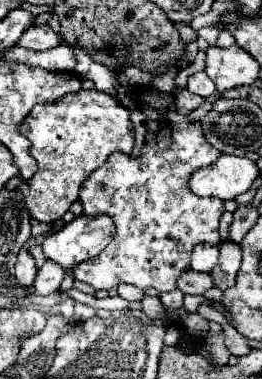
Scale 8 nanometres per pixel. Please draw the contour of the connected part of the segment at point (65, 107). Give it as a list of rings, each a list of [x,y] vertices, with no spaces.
[[[91,89],[67,93],[55,103],[35,105],[21,123],[21,133],[31,141],[31,155],[39,163],[39,171],[19,189],[25,195],[27,209],[33,219],[53,223],[61,219],[77,201],[83,181],[107,161],[111,153],[131,153],[135,135],[129,111],[111,95]]]

